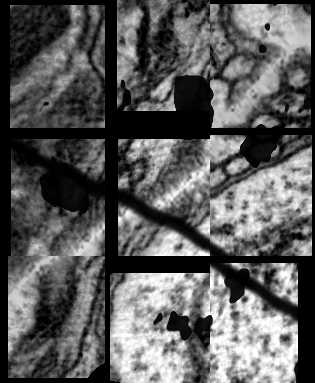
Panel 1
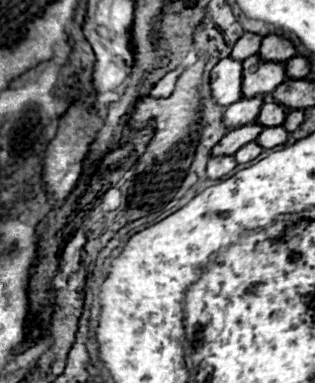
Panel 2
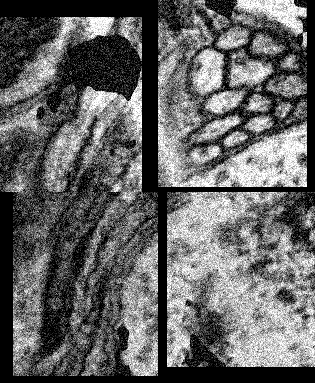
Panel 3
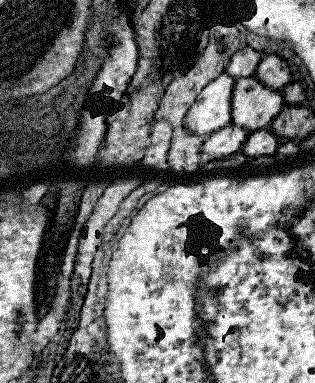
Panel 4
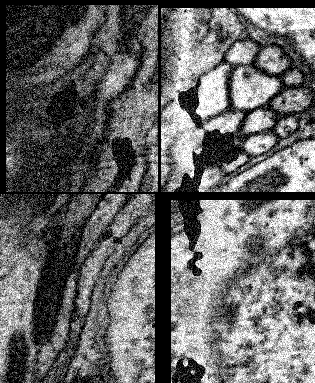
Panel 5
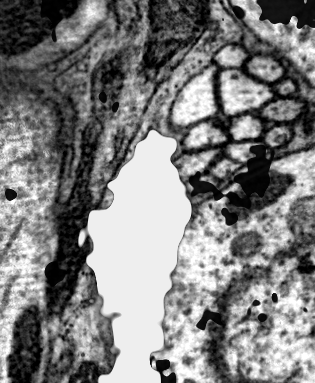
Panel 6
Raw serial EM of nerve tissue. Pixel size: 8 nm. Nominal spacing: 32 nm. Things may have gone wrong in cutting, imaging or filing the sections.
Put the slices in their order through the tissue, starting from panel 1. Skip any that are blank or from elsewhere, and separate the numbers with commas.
1, 2, 3, 4, 5, 6

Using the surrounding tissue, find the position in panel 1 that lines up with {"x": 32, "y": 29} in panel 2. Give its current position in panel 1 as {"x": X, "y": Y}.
{"x": 34, "y": 61}

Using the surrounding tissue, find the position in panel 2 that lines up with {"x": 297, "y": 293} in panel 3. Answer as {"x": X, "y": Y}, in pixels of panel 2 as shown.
{"x": 290, "y": 312}

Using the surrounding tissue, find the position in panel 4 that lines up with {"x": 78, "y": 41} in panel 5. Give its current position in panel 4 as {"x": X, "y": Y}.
{"x": 73, "y": 46}

